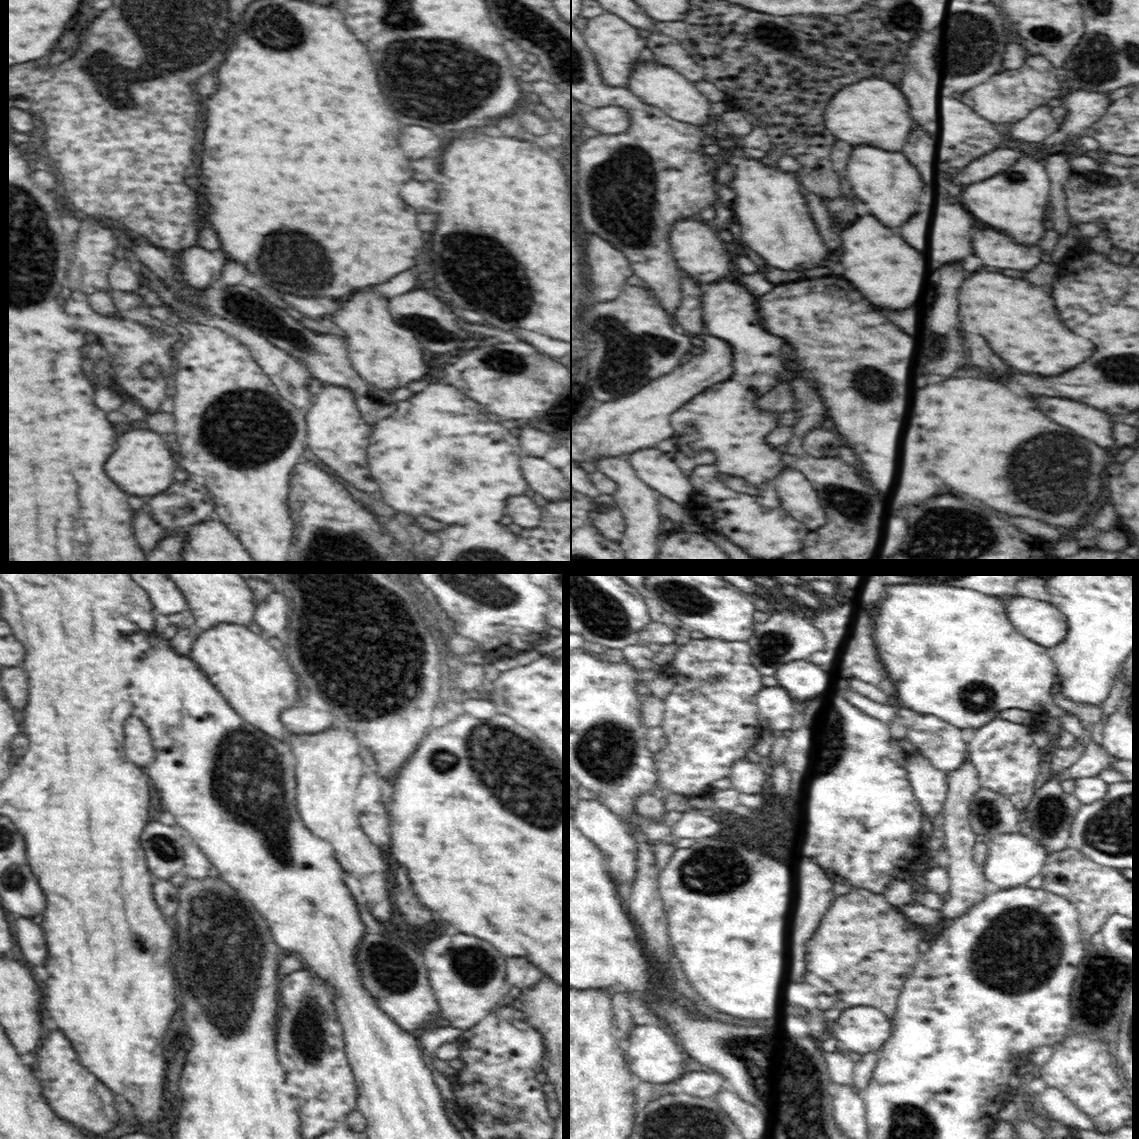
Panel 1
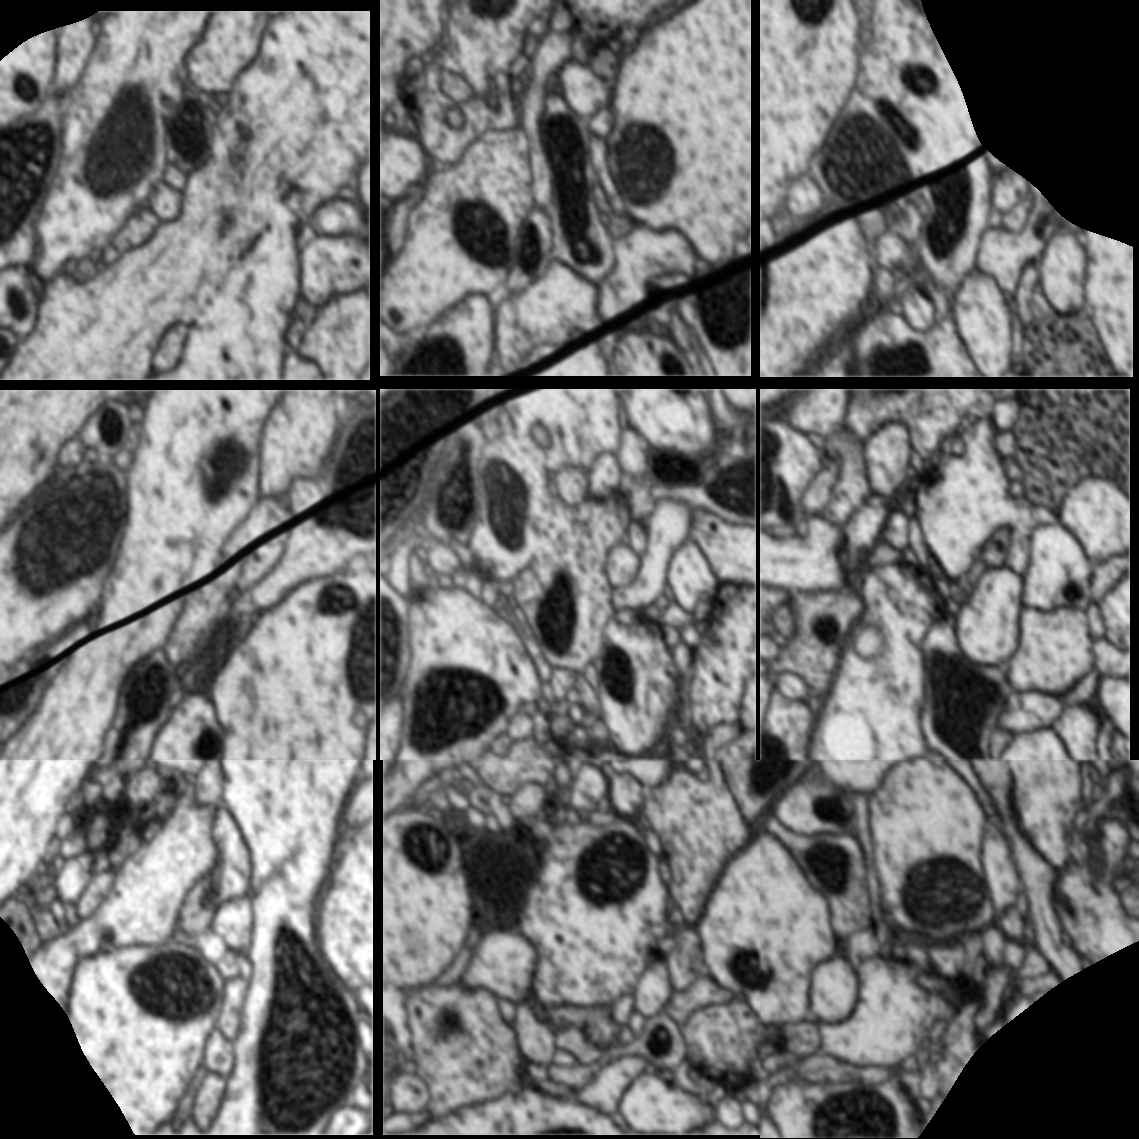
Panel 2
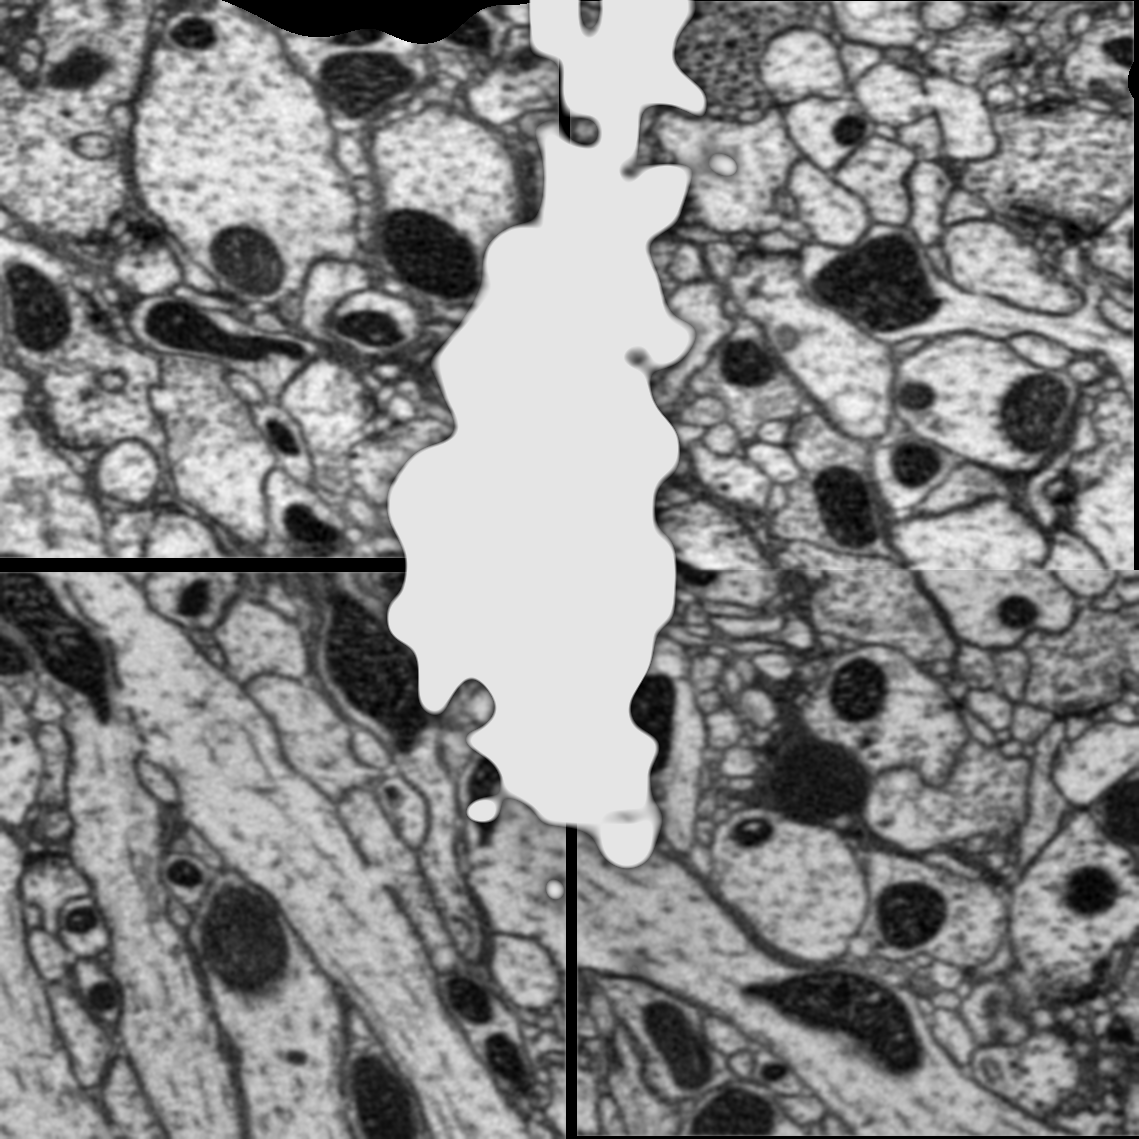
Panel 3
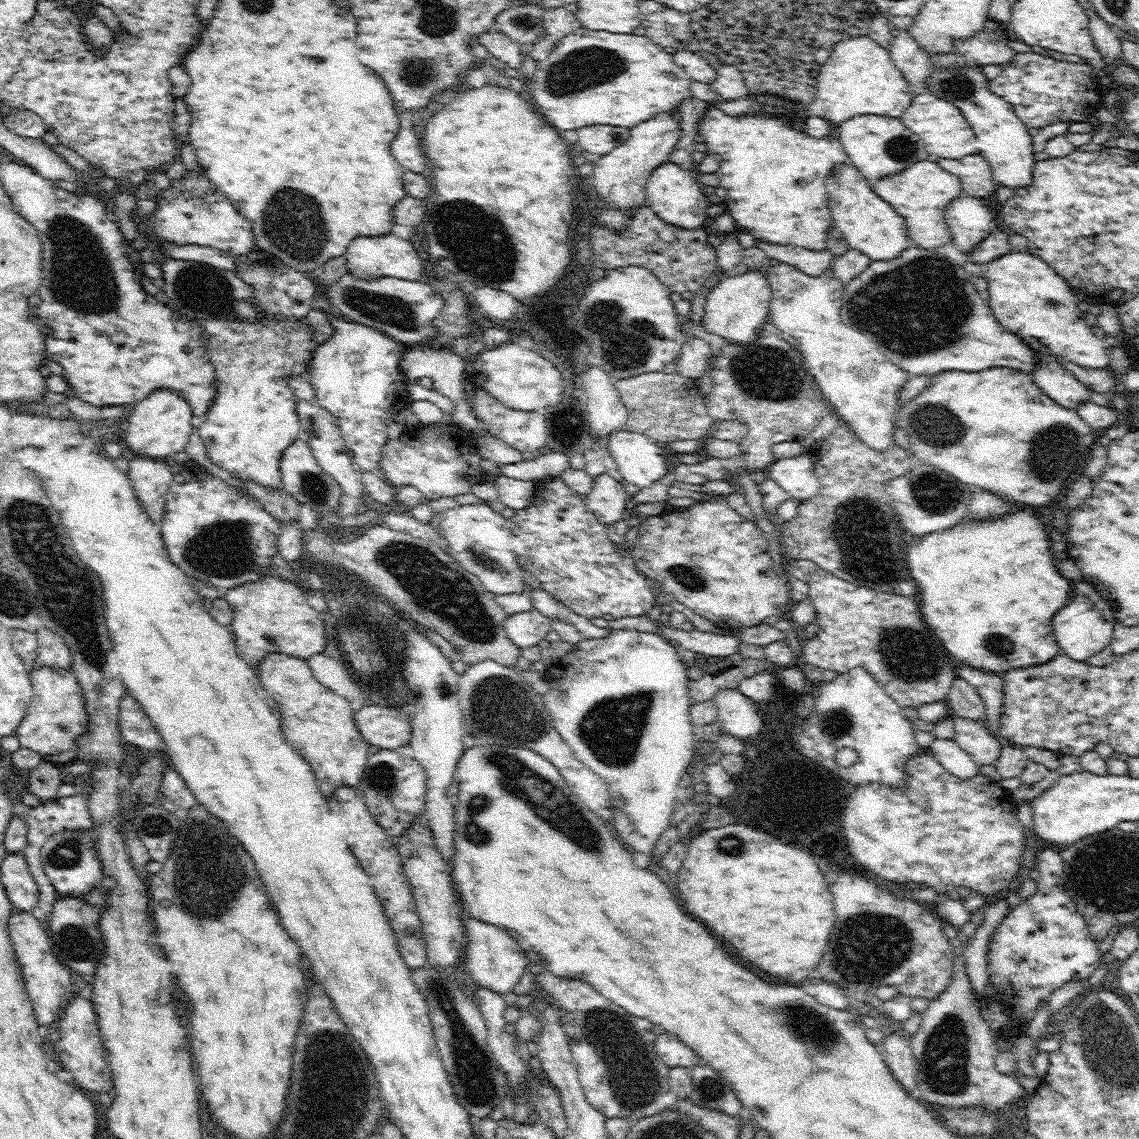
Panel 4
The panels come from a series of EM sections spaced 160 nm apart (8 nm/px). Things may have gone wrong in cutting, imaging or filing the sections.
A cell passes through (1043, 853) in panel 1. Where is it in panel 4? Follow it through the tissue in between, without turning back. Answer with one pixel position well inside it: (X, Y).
(1080, 805)

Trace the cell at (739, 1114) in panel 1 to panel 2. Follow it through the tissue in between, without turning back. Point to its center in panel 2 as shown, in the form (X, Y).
(236, 990)

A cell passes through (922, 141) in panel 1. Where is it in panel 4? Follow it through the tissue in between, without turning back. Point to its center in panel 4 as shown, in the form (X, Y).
(917, 68)

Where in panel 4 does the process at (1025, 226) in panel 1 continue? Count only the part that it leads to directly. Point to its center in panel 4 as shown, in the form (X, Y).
(1005, 141)

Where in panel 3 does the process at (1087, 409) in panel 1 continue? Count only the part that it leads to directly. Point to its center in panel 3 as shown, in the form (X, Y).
(1038, 352)

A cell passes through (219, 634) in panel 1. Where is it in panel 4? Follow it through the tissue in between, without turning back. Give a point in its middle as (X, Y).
(319, 724)

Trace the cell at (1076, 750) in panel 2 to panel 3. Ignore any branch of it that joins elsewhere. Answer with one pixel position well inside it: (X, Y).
(964, 206)

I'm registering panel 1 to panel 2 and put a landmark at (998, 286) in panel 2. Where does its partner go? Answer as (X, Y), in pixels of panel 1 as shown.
(633, 45)

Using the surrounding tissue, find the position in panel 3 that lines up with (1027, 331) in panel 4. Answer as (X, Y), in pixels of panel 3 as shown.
(994, 285)

